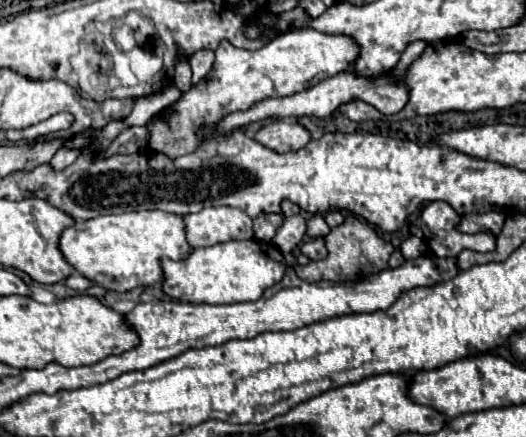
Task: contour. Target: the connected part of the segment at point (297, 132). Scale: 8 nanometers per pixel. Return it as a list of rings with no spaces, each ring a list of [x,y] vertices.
[[[276,119],[264,125],[254,135],[254,139],[274,153],[288,153],[288,151],[298,151],[300,147],[304,147],[310,141],[310,133],[298,123]]]

